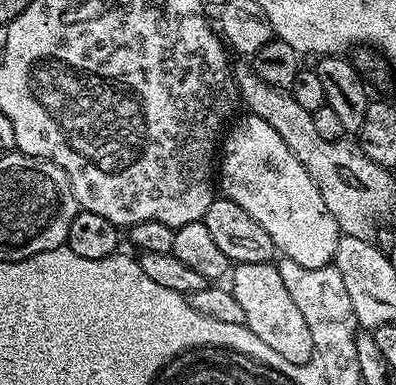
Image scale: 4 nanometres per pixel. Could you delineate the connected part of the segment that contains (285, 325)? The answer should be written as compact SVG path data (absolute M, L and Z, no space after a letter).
M265 261L264 263L244 263L234 265L232 269L232 292L236 303L244 311L246 328L261 339L267 347L272 347L292 363L301 365L311 364L315 360L312 334L308 332L308 323L304 323L304 315L296 307L288 287L284 287L284 279L280 279L280 271L277 264Z

